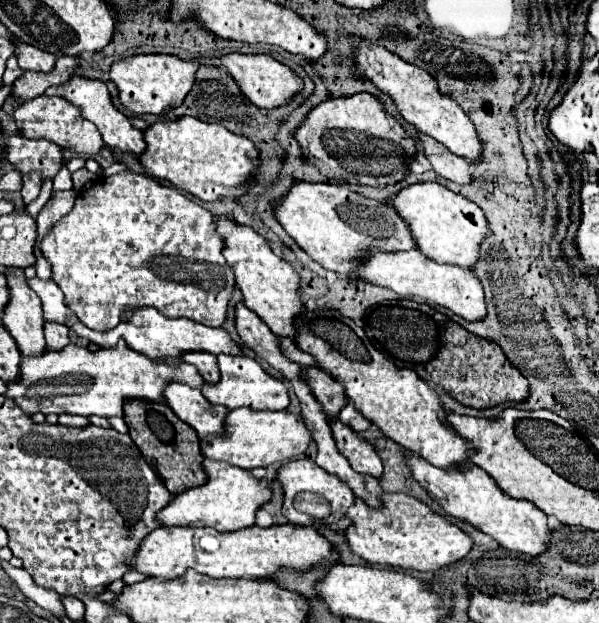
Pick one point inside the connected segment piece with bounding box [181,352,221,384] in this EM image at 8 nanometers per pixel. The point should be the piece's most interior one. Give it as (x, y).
(207, 363)

